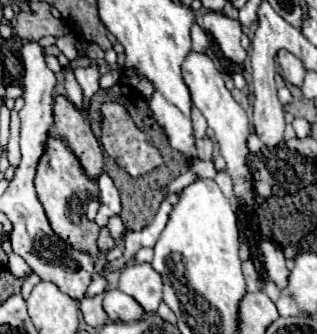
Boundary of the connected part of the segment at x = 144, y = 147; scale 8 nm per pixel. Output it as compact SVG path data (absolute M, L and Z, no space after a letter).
M103 104L101 112L103 112L103 138L101 138L101 144L103 144L105 152L121 168L125 168L131 176L143 176L143 174L151 172L153 168L157 168L163 162L161 152L147 140L145 132L141 132L135 126L135 122L131 120L129 112L121 104Z

